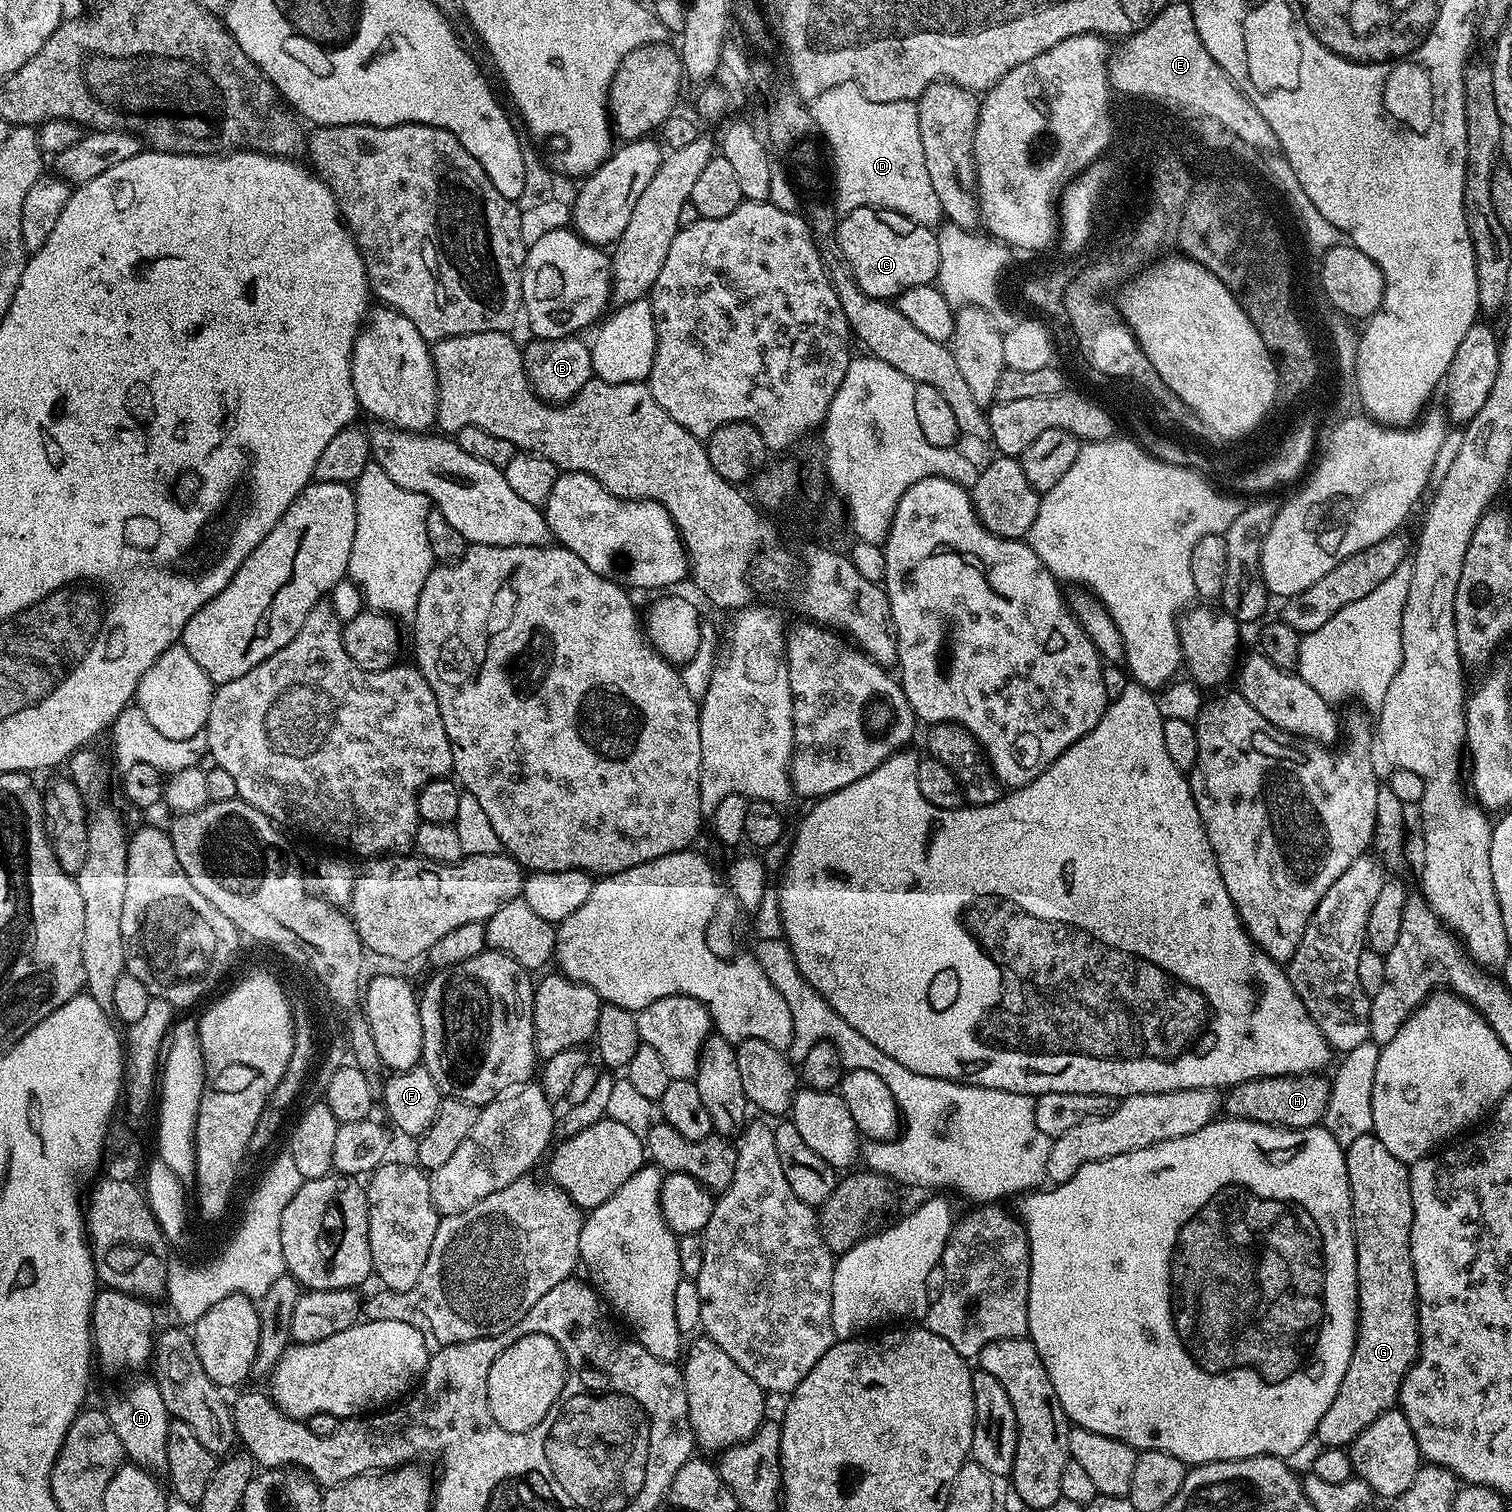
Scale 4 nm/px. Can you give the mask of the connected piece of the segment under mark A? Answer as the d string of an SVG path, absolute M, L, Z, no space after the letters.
M155 1379L136 1380L129 1388L124 1388L106 1405L110 1426L122 1442L125 1457L140 1468L147 1468L153 1474L160 1474L167 1469L166 1438L170 1417L166 1405L162 1402L161 1390L158 1390Z

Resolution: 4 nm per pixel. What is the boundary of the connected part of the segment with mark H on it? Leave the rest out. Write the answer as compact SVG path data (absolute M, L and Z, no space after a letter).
M1324 1074L1267 1076L1261 1080L1247 1080L1241 1084L1232 1085L1223 1093L1222 1108L1234 1120L1257 1120L1263 1124L1279 1124L1282 1128L1314 1128L1324 1119L1326 1106L1330 1102L1331 1089L1329 1077Z

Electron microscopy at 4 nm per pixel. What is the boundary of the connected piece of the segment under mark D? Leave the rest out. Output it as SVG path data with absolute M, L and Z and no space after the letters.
M839 84L811 100L810 111L813 125L828 139L837 213L859 208L888 208L917 224L941 223L942 202L938 202L926 170L922 134L918 134L918 110L913 101L874 102L866 98L857 84Z

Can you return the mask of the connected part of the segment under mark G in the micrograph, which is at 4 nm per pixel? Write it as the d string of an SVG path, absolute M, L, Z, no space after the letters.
M1375 1134L1354 1138L1354 1142L1350 1142L1344 1148L1344 1157L1346 1158L1346 1170L1350 1182L1350 1194L1352 1195L1352 1233L1356 1239L1358 1323L1356 1325L1356 1345L1354 1346L1354 1354L1350 1354L1350 1366L1346 1366L1346 1378L1342 1378L1342 1386L1338 1386L1338 1394L1334 1394L1334 1402L1330 1402L1330 1410L1326 1410L1326 1414L1322 1414L1322 1422L1318 1422L1316 1427L1315 1443L1318 1442L1317 1445L1326 1448L1344 1448L1351 1445L1352 1440L1358 1438L1358 1434L1362 1434L1362 1430L1366 1430L1366 1426L1370 1426L1370 1422L1374 1422L1374 1418L1378 1418L1384 1412L1391 1410L1400 1399L1400 1387L1406 1378L1406 1374L1420 1354L1420 1323L1416 1313L1416 1279L1414 1278L1414 1262L1410 1254L1410 1230L1412 1229L1414 1210L1410 1198L1409 1165L1403 1164L1398 1158L1394 1158L1394 1154L1390 1154L1390 1150L1386 1150L1386 1146L1382 1146L1382 1142Z

